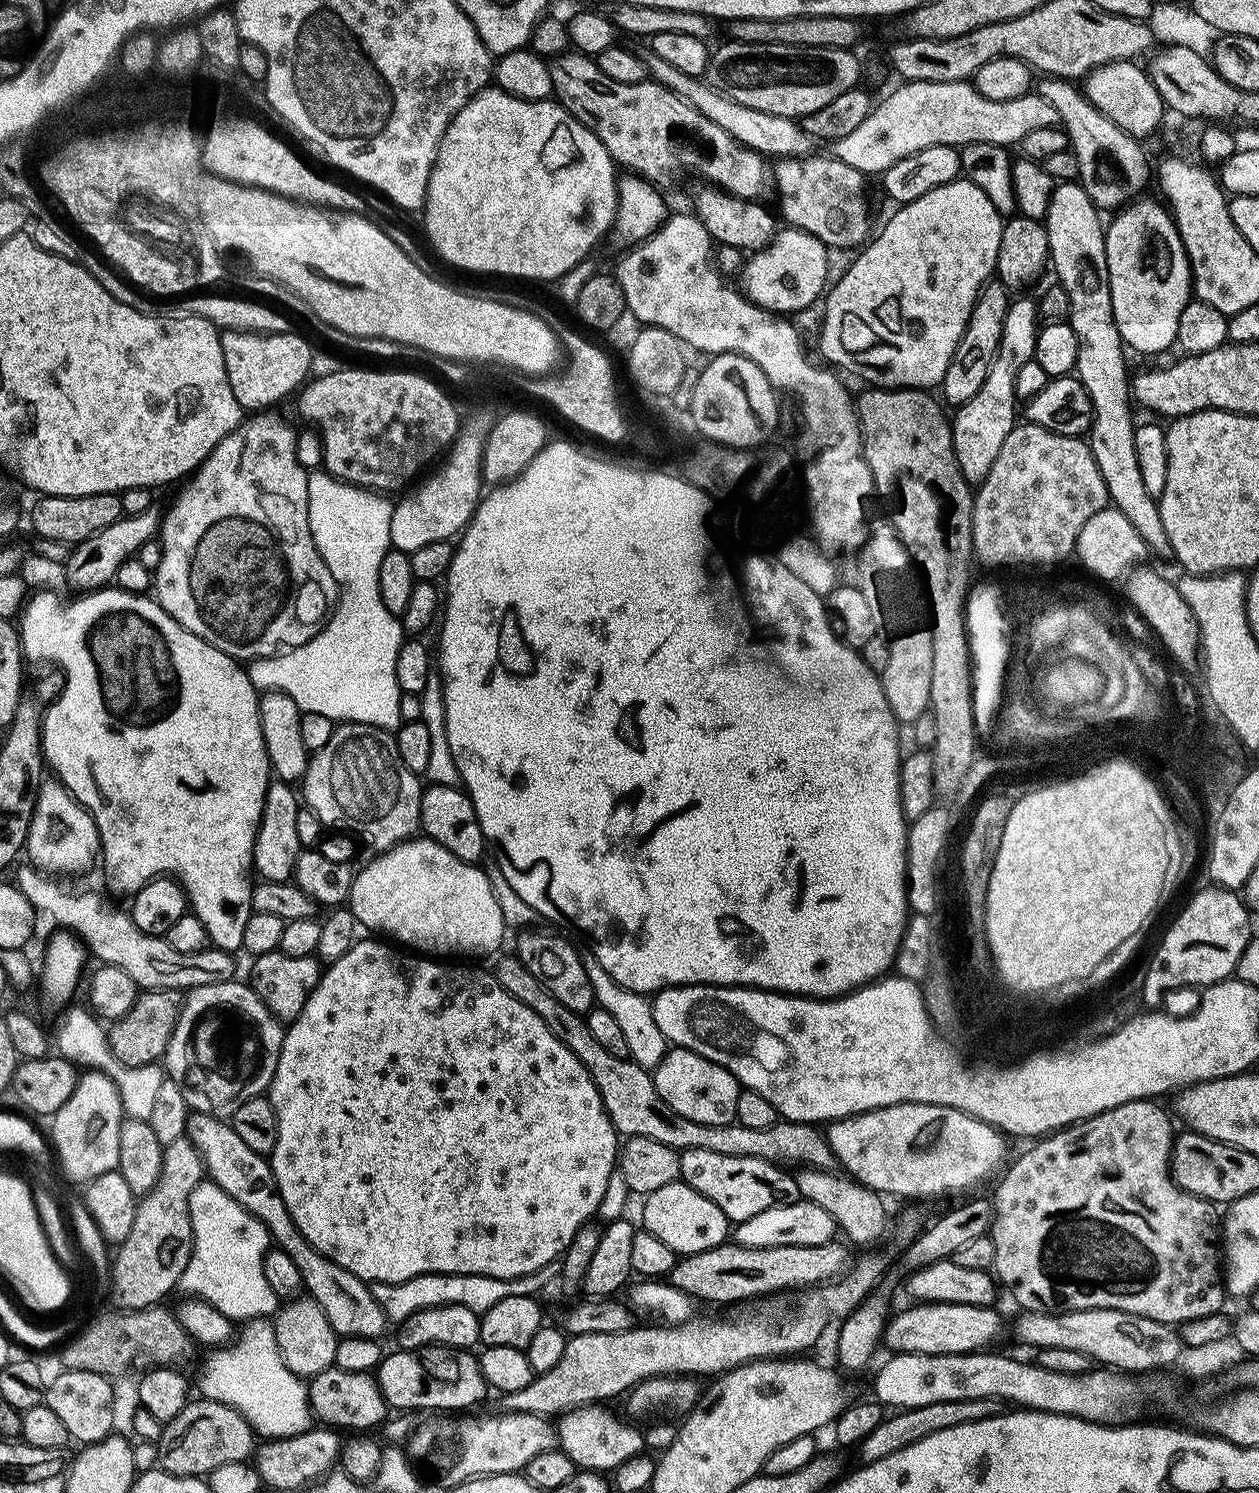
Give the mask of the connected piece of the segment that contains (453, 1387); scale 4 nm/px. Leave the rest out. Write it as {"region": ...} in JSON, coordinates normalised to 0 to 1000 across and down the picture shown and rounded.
{"region":[[[336,903],[331,906],[312,905],[306,908],[300,917],[303,933],[309,944],[318,946],[353,946],[349,947],[369,947],[378,944],[381,940],[389,934],[386,923],[383,920],[380,910],[374,905],[365,906],[363,903]]]}

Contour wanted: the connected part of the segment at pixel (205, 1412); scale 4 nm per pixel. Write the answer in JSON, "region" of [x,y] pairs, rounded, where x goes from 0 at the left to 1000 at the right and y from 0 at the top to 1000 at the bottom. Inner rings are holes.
{"region":[[[153,937],[137,952],[131,953],[127,964],[126,985],[137,989],[168,989],[170,985],[183,982],[183,979],[198,980],[205,971],[203,958],[189,944],[176,939]]]}

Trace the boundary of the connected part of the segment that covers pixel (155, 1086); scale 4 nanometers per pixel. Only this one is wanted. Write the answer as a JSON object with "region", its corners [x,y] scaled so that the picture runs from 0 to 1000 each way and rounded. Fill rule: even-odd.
{"region":[[[57,674],[53,676],[51,681],[51,687],[48,689],[48,699],[46,697],[46,705],[50,709],[60,713],[61,716],[79,718],[86,721],[91,725],[94,733],[97,735],[98,747],[103,750],[120,751],[122,746],[122,741],[125,733],[132,723],[132,718],[127,713],[119,714],[100,714],[91,709],[91,703],[86,697],[87,689],[82,685],[70,686],[75,683],[74,678],[69,674],[60,675]],[[64,686],[67,686],[64,689]]]}

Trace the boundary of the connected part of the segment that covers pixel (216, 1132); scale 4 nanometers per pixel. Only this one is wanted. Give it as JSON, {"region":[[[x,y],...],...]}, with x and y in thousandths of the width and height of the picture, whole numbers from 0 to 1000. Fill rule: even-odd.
{"region":[[[150,747],[149,763],[153,764],[160,773],[167,790],[186,805],[189,805],[190,808],[204,814],[210,820],[218,835],[234,844],[244,867],[249,872],[253,872],[253,875],[256,875],[268,895],[301,898],[302,894],[310,889],[310,885],[303,875],[297,869],[295,862],[281,853],[278,853],[278,851],[272,851],[272,848],[262,845],[255,839],[249,837],[249,835],[246,835],[246,832],[241,829],[240,824],[237,824],[230,810],[226,806],[219,787],[216,786],[215,779],[202,770],[199,770],[199,768],[195,768],[192,762],[189,762],[183,752],[176,750],[173,747]]]}

